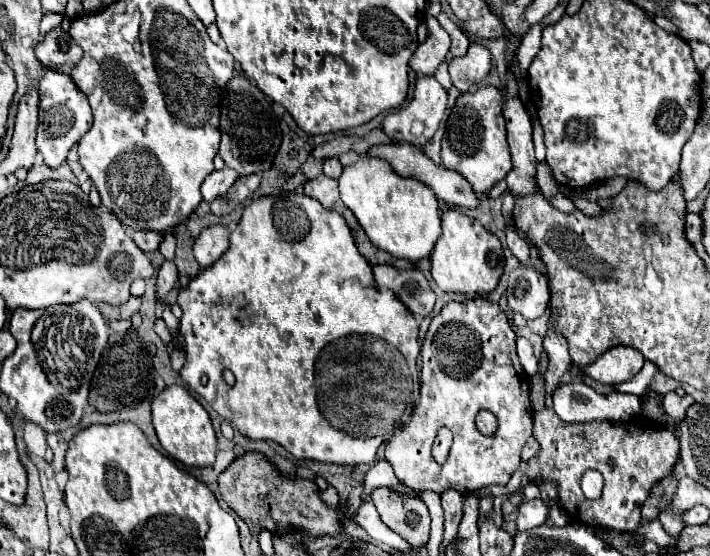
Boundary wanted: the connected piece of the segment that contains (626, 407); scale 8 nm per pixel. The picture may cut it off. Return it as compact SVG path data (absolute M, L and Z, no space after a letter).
M582 382L560 384L560 388L556 388L556 392L552 394L552 408L560 416L560 420L564 420L564 422L612 420L612 422L618 422L618 424L626 424L632 418L640 416L642 402L644 402L644 396L636 396L636 394L618 394L618 392L612 392L608 396L602 396L602 394L598 394L596 390L592 390L590 386L586 386Z

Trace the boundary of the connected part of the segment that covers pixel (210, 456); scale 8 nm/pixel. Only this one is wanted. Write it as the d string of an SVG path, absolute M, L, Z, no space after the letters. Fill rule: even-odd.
M174 384L164 388L154 400L152 400L152 422L158 434L158 440L162 448L170 454L170 458L182 462L184 466L210 466L214 464L218 444L216 434L210 422L208 412L202 408L200 402L196 402L186 388Z

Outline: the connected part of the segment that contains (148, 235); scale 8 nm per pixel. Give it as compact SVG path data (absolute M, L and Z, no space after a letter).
M140 230L140 232L134 232L134 242L136 246L142 250L142 252L154 252L158 250L160 242L164 240L164 234L160 232L148 232L148 230Z

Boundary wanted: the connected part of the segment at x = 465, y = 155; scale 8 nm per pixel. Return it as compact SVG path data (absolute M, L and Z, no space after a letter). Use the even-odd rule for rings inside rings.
M486 86L468 94L460 94L448 120L442 138L442 164L462 174L476 194L486 194L490 188L506 178L512 170L512 160L506 142L506 128L502 116L504 94L498 88Z

